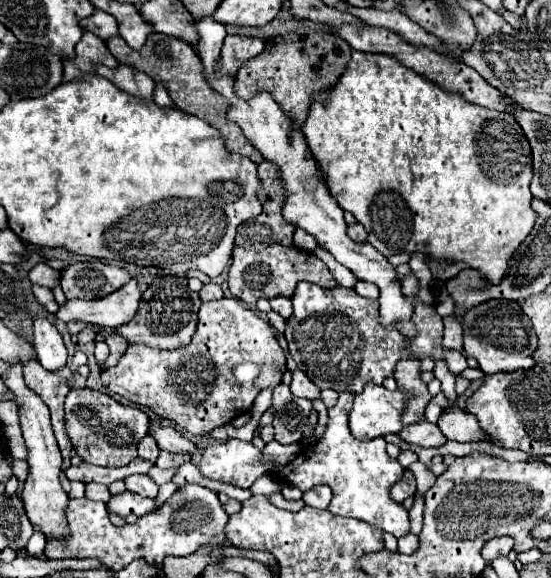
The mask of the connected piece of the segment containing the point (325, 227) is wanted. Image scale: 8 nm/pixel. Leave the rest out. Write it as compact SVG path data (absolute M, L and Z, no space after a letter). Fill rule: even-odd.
M205 17L205 19L197 19L195 21L195 27L199 31L199 45L195 47L203 65L205 65L205 75L207 75L207 81L211 83L211 87L221 93L229 103L231 103L231 109L227 113L227 119L237 123L245 135L245 139L249 139L249 143L261 151L261 155L275 163L277 169L279 169L279 175L281 175L281 183L287 191L285 195L285 205L283 205L283 217L307 231L309 235L315 237L317 245L327 249L341 265L345 265L357 281L369 281L369 283L375 283L379 289L381 289L381 295L379 295L379 319L381 319L381 325L385 327L395 327L397 331L401 331L401 335L405 337L405 345L409 345L409 341L415 337L415 327L413 323L409 321L413 317L413 299L411 297L405 297L401 295L401 283L399 283L399 277L395 273L395 267L375 249L371 247L369 243L355 243L349 239L347 235L347 225L343 221L343 209L335 203L333 197L329 197L327 193L327 187L325 183L319 183L319 167L317 163L307 157L305 153L301 151L291 151L291 123L289 119L283 115L283 111L279 109L279 105L275 103L275 99L269 95L269 93L259 93L255 95L253 99L249 101L243 101L235 95L235 81L231 77L217 77L215 75L215 63L219 59L219 53L221 53L221 45L223 45L223 39L225 39L225 27L217 21L213 21L211 17Z

